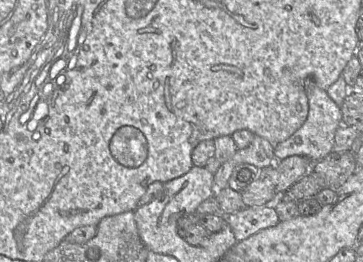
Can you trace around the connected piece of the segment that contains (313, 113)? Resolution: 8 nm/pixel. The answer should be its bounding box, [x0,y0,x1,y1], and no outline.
[274,77,343,162]

